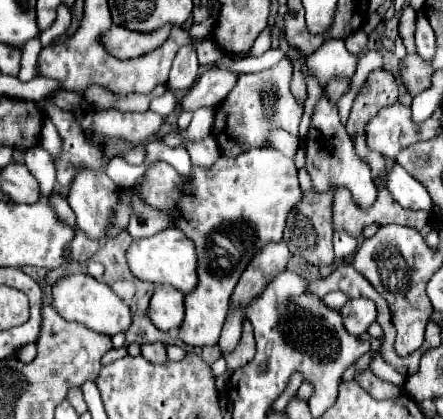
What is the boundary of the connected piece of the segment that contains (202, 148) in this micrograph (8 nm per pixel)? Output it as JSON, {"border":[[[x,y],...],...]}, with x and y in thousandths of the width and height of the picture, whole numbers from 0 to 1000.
{"border":[[[470,322],[451,337],[420,337],[415,341],[420,360],[429,365],[429,379],[438,394],[456,394],[456,399],[474,399],[492,370],[501,370],[497,346],[488,341],[483,322]]]}

